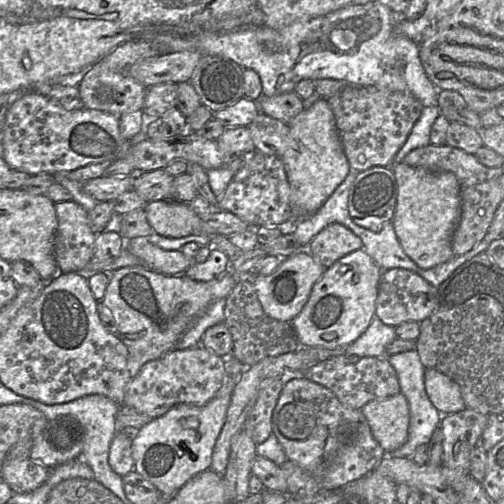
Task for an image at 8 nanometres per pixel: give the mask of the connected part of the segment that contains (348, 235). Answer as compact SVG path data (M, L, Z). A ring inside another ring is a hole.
M332 223L312 239L307 251L326 269L362 247L362 240L349 228L340 223Z

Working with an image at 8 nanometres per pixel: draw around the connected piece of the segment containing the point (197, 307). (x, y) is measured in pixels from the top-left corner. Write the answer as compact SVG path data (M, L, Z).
M144 265L126 266L111 273L101 302L110 310L118 330L117 337L127 349L127 366L131 378L148 361L177 349L177 343L186 331L211 304L227 298L237 282L238 277L230 271L208 282L192 280L185 274L164 275Z

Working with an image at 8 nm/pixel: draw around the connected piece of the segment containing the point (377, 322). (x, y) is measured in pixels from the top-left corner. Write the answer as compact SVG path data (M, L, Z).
M375 314L367 330L344 348L346 354L359 358L387 358L387 347L397 338L395 327L384 324Z

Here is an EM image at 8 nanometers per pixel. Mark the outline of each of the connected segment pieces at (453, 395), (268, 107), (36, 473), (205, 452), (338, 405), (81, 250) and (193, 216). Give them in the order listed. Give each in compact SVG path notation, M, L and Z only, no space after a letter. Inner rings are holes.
M426 368L424 383L430 401L442 415L467 408L459 385L447 375L433 368Z
M295 91L271 97L261 96L257 101L260 112L288 124L303 110L303 100Z
M30 458L4 461L1 478L13 494L26 494L40 487L49 475L49 469Z
M232 355L228 356L225 361L223 382L214 398L203 406L179 404L171 408L164 415L152 418L132 436L134 471L150 481L160 491L163 497L172 497L190 479L197 474L210 469L213 449L225 423L233 390L244 369L245 367L239 360Z
M303 375L285 377L285 383L272 415L272 430L282 445L287 458L315 476L322 491L337 489L366 475L374 470L386 455L373 437L361 409L345 406L330 389Z
M73 201L55 203L57 232L54 254L60 274L81 272L90 263L94 255L96 235L90 228L88 212Z
M154 201L147 203L144 210L153 233L169 238L205 235L202 220L188 203Z

